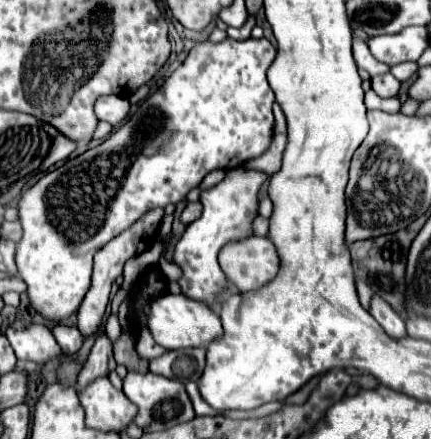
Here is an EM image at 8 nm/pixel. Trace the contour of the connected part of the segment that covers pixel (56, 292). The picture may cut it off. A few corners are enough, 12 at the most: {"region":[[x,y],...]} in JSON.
{"region":[[265,37],[197,43],[21,193],[17,271],[63,321],[93,255],[267,151]]}

